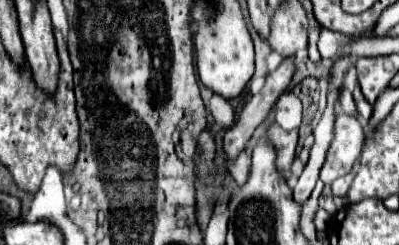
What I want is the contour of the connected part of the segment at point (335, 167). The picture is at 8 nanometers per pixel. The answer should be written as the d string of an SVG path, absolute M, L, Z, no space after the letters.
M344 111L338 113L334 139L326 153L326 161L320 169L320 179L324 183L332 183L334 179L348 175L354 161L360 157L362 145L364 145L364 131L356 115L350 115Z

